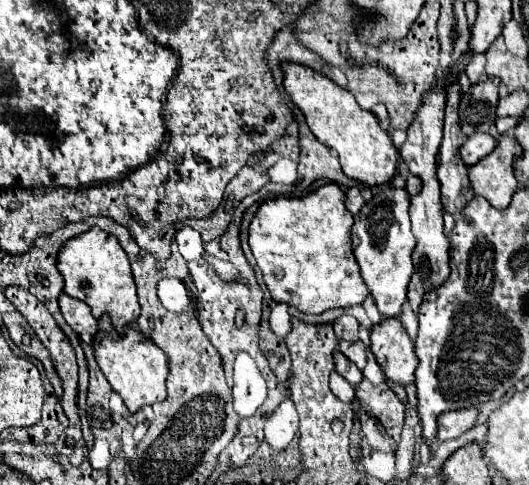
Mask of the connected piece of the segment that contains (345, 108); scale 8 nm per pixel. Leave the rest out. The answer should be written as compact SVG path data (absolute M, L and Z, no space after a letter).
M281 61L281 69L285 93L305 115L305 123L315 135L315 139L337 151L343 173L351 179L359 179L365 185L381 185L391 181L397 173L399 153L395 151L387 131L379 125L375 115L371 111L361 109L347 89L341 89L329 77L305 65Z

